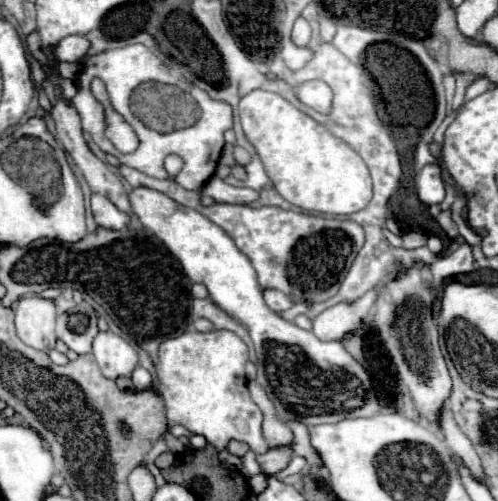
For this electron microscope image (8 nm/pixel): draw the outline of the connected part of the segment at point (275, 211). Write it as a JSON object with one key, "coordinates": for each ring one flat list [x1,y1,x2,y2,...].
{"coordinates":[[120,165,122,177,132,187,156,189,180,205,204,213,220,225,236,243,236,247,252,261,262,289,278,289,292,301,326,301,338,293,340,283,350,271,350,265,364,245,364,229,350,219,324,219,300,211,284,211,280,207,250,207,250,205,200,205,198,193,176,185,172,179,158,181,132,167]]}

